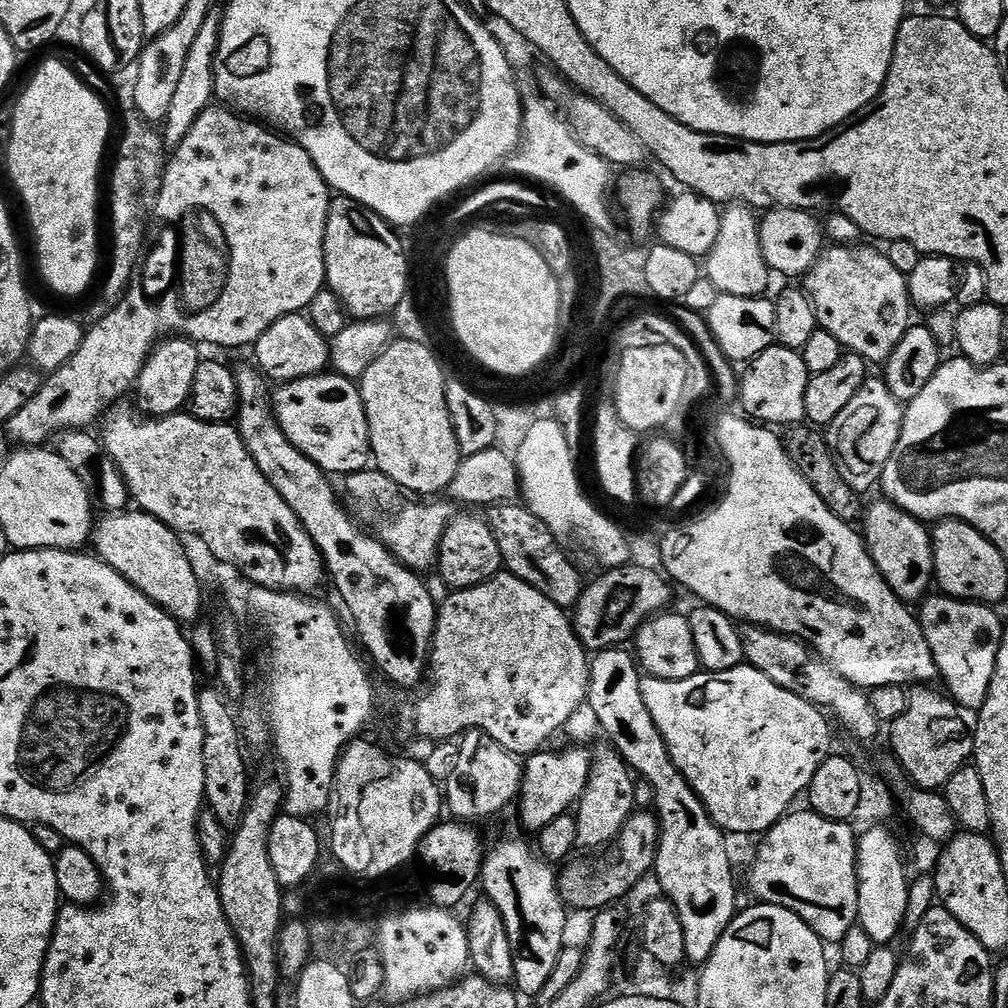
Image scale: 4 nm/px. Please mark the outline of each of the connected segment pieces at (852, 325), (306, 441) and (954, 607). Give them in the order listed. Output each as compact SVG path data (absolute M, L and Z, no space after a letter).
M828 246L821 252L815 266L803 277L802 287L812 300L816 311L816 323L823 331L834 334L838 338L841 349L851 355L860 356L869 365L883 366L887 364L890 354L894 354L894 346L902 342L908 333L914 305L908 298L908 278L894 268L883 251L875 252L865 246Z
M335 372L285 381L273 391L273 412L283 432L296 449L330 476L360 472L371 463L369 424L359 385Z
M929 595L919 605L920 629L930 646L939 679L944 679L943 687L947 695L961 709L969 708L972 714L979 713L988 697L990 682L994 678L994 666L998 662L998 650L1006 635L1006 628L995 607L974 604L971 600L956 600L953 596L935 595Z

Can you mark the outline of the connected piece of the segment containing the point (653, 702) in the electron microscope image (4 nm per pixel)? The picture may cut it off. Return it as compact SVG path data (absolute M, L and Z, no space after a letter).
M748 663L721 672L697 670L690 678L681 680L645 675L640 685L646 710L650 710L650 718L654 718L674 766L700 796L710 819L725 833L748 836L751 832L767 832L789 815L791 804L799 796L807 793L814 774L833 751L829 717L815 704L776 685Z

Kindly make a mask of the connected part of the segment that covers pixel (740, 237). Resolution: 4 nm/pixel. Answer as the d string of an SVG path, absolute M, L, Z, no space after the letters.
M735 203L721 211L720 220L718 240L706 257L706 278L714 282L717 293L738 298L763 297L767 293L764 291L768 288L770 273L766 258L762 258L760 221L757 213L745 205Z

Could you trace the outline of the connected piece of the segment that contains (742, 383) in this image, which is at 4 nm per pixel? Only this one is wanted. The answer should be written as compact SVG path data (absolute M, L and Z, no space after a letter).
M773 346L747 365L748 368L738 380L738 404L741 404L743 415L764 426L791 426L805 423L806 420L806 390L810 373L803 355L797 349L783 346Z

